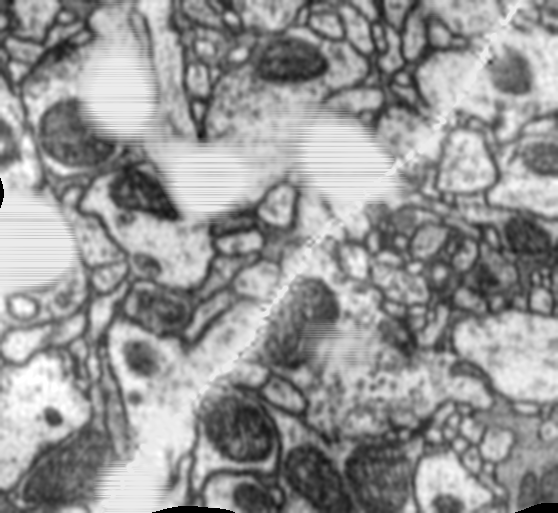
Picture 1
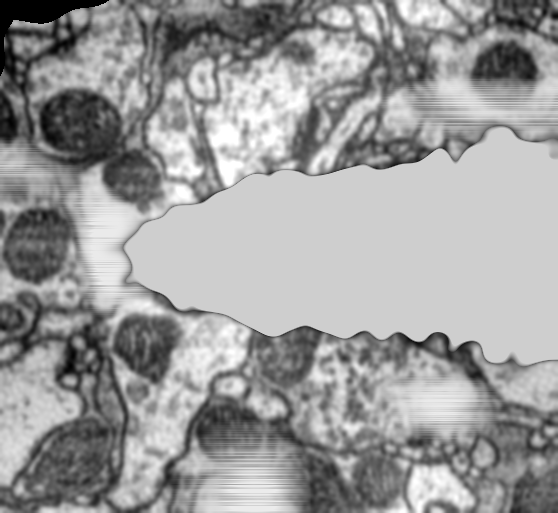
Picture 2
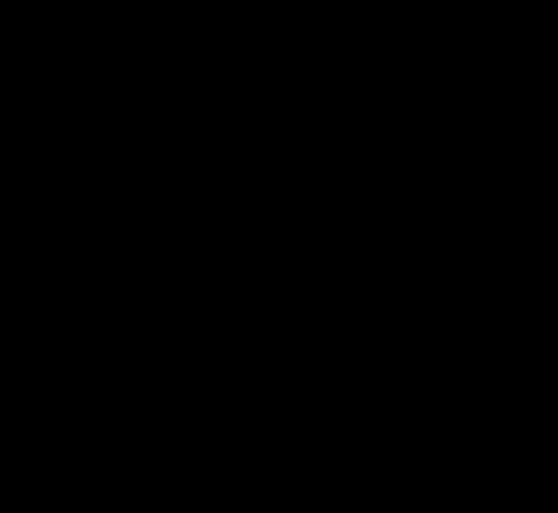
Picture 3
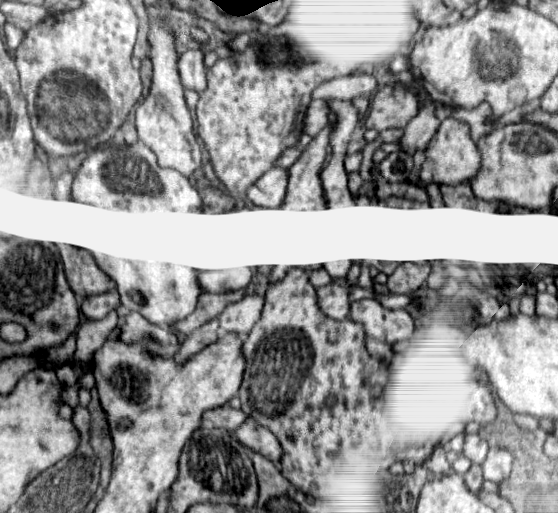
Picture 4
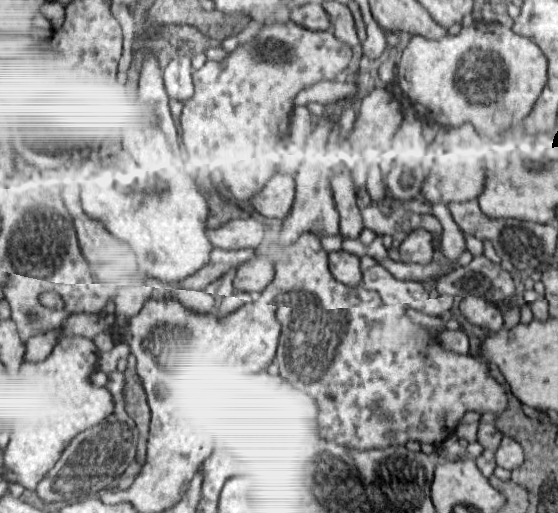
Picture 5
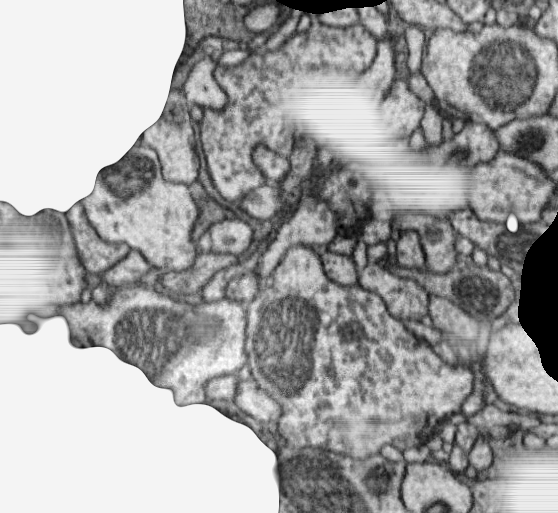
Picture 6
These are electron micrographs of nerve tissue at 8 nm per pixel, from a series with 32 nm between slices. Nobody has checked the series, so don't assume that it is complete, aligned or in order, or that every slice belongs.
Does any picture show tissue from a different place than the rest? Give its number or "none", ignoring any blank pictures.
none

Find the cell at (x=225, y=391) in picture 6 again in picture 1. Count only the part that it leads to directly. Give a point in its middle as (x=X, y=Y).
(x=250, y=375)

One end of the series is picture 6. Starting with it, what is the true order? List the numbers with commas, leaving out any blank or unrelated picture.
6, 2, 5, 4, 1

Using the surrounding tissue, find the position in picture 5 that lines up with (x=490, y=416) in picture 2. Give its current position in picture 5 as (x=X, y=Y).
(x=514, y=416)

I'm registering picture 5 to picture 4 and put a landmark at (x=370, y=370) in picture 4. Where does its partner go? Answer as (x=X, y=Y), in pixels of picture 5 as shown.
(x=409, y=334)

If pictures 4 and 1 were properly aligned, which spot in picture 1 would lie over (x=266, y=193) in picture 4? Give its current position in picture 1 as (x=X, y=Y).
(x=271, y=212)

